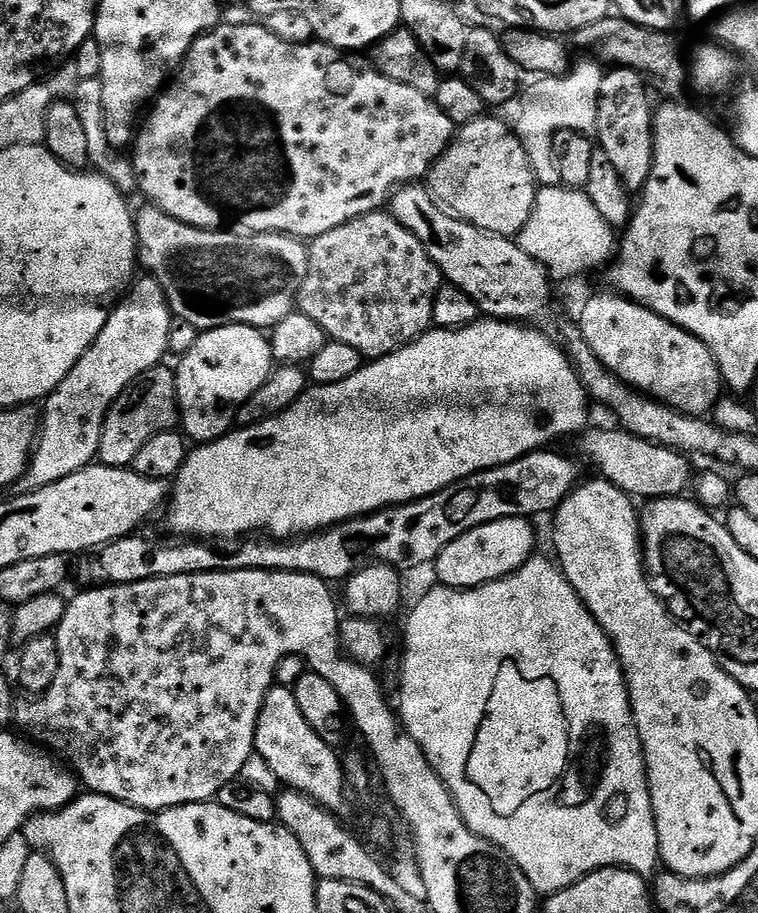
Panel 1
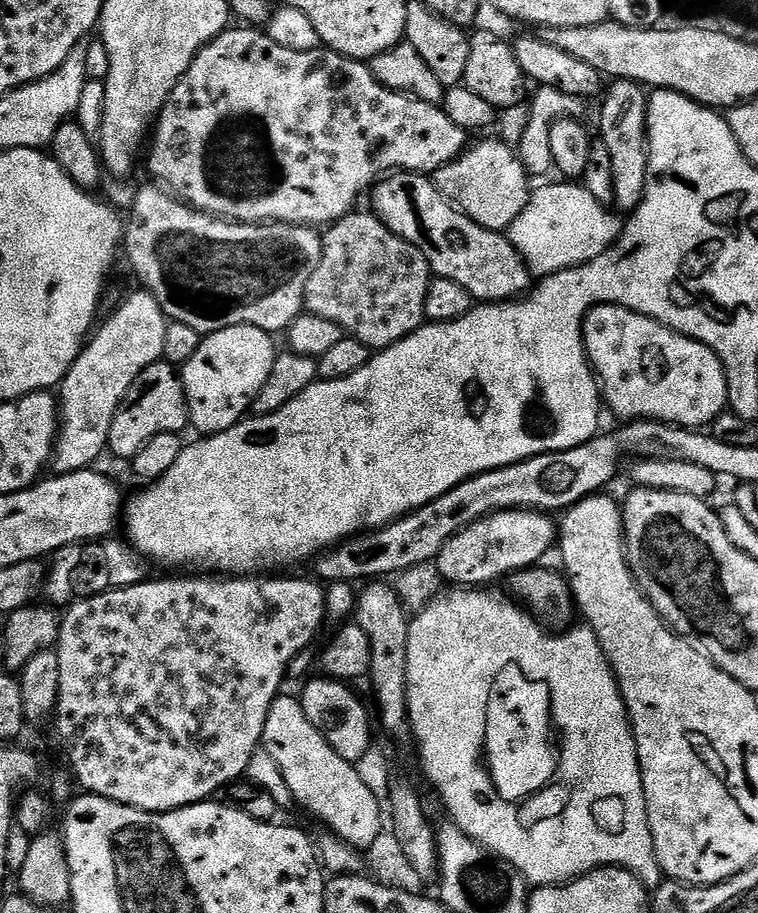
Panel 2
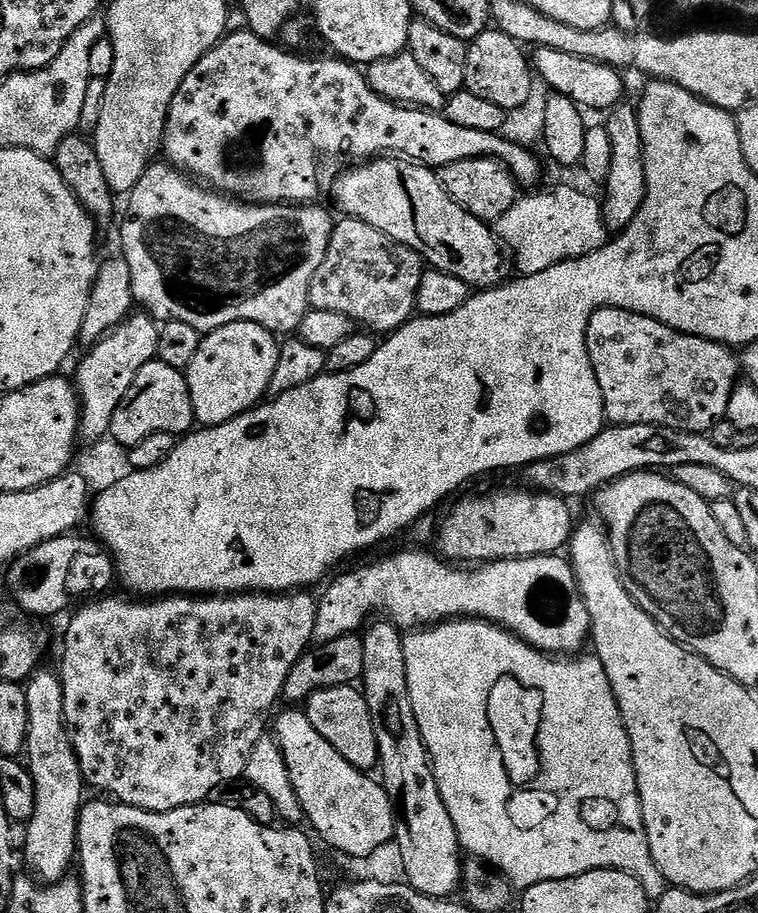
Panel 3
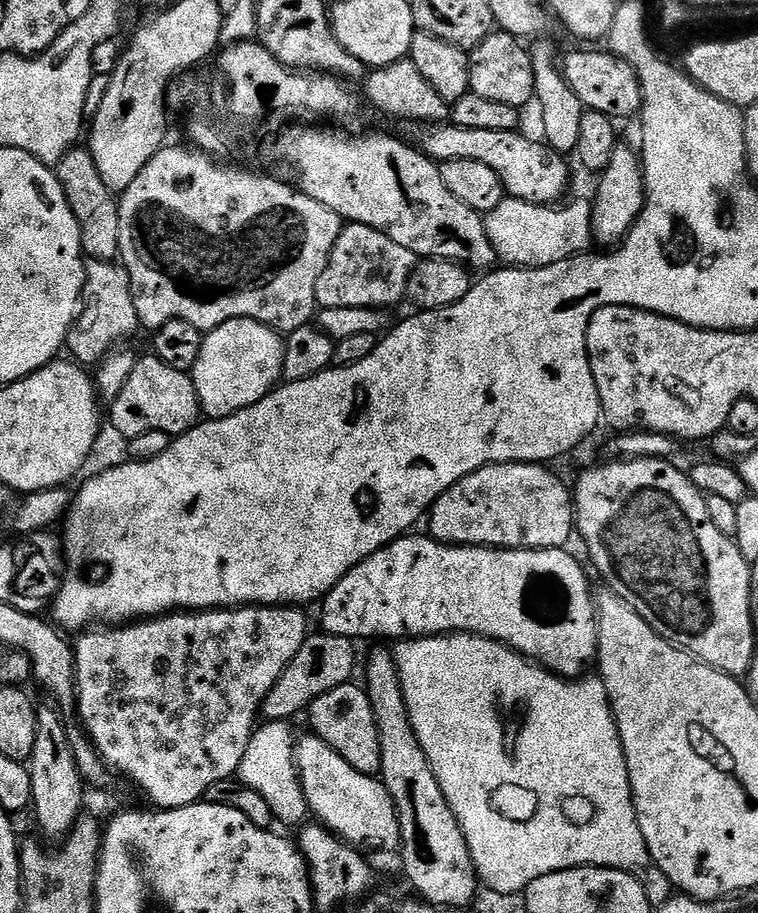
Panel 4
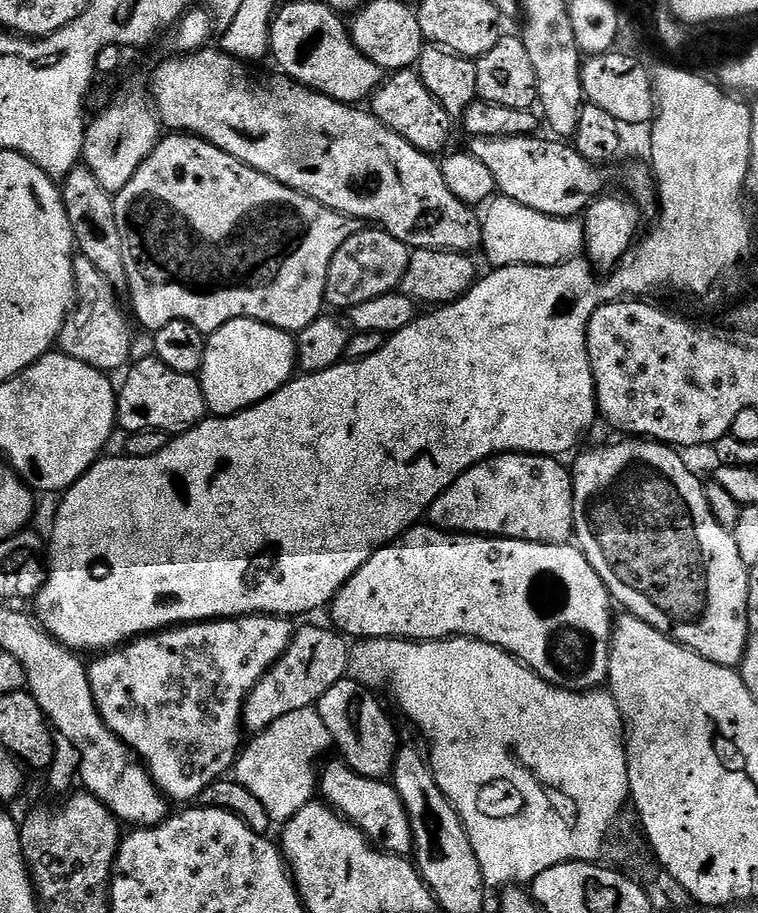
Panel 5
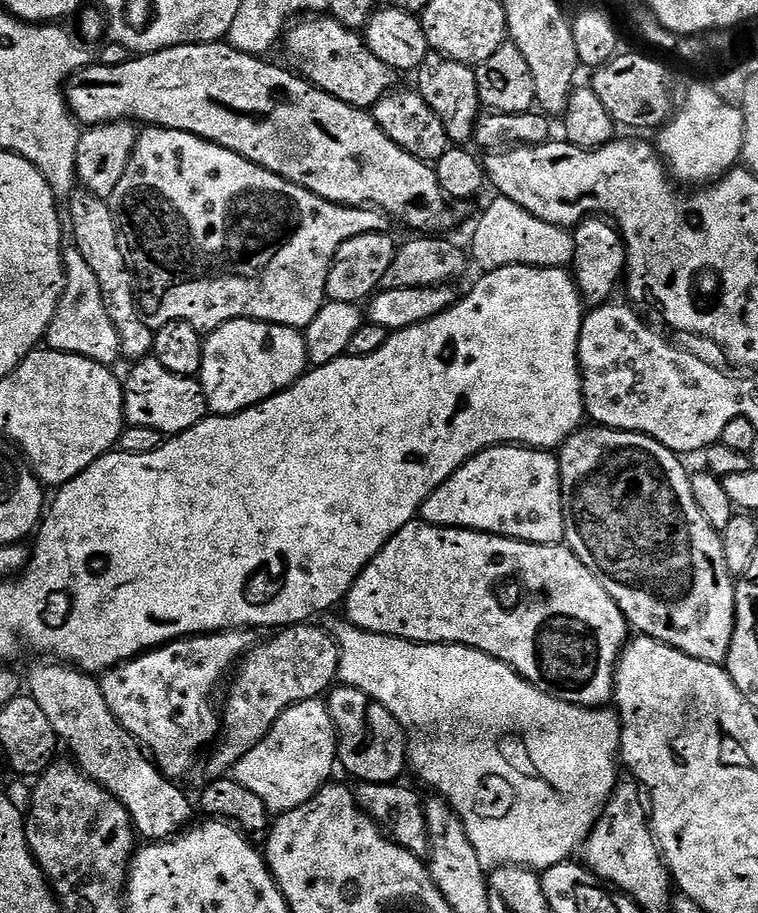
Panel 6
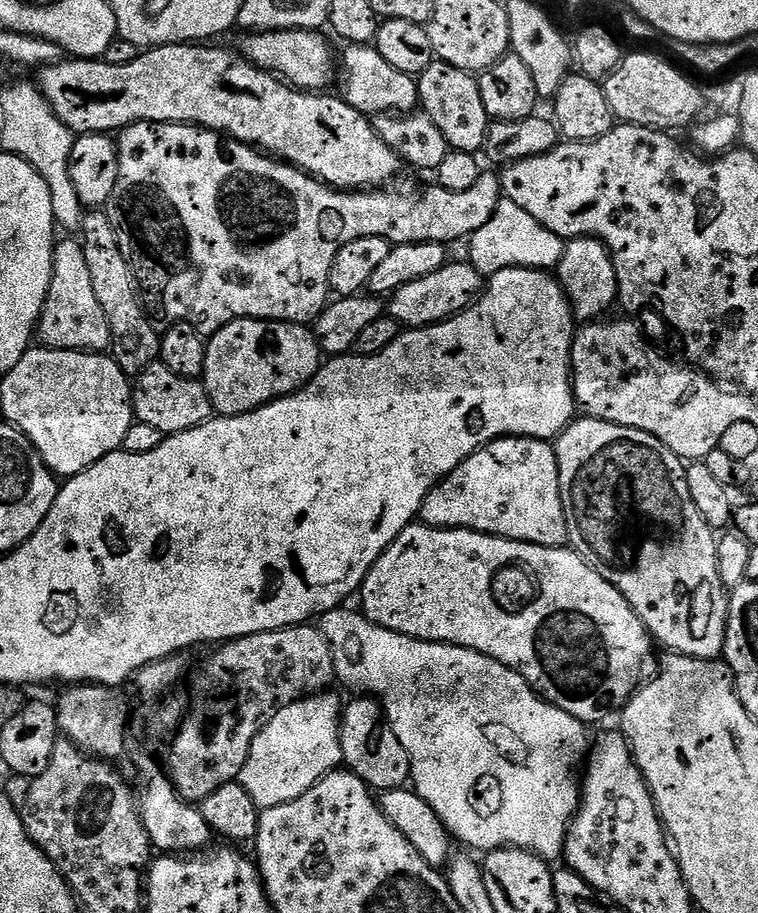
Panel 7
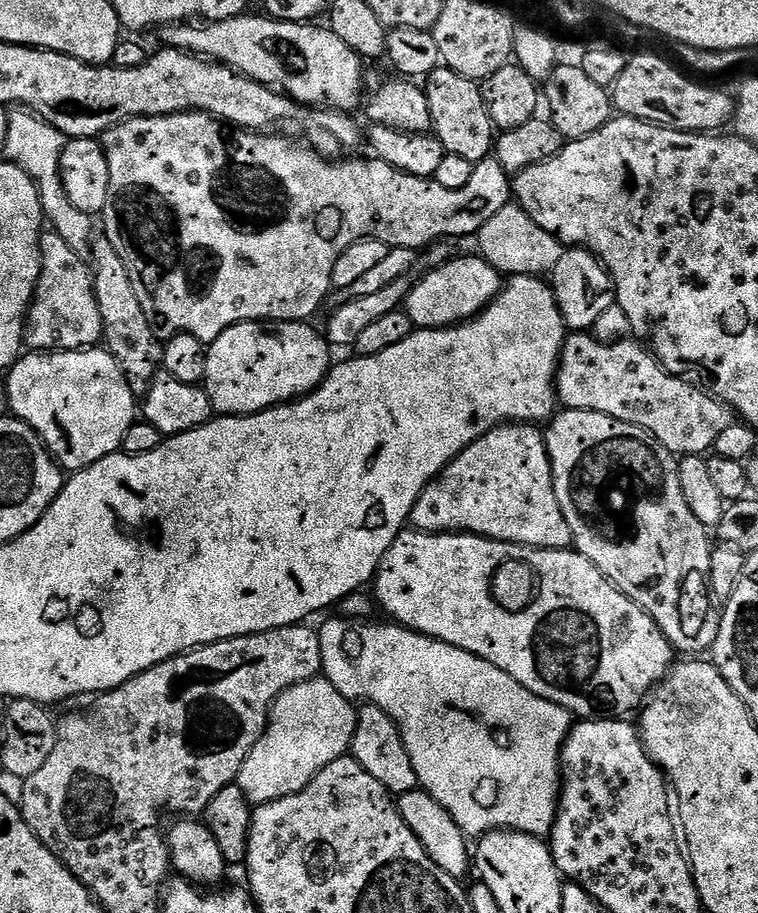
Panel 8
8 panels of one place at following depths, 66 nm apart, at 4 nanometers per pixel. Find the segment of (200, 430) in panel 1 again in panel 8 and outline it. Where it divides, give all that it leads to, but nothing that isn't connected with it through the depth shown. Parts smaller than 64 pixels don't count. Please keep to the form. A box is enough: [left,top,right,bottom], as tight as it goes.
[202,320,333,416]

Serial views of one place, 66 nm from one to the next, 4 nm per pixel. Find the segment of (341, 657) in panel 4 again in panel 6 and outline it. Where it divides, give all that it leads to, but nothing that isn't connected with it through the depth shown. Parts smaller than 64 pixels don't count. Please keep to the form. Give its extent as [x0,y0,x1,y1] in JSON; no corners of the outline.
[208,623,340,778]

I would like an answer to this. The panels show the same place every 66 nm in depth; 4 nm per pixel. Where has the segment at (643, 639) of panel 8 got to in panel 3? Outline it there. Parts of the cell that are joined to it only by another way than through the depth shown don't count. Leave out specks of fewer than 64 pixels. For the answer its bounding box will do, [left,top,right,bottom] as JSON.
[313,550,592,654]

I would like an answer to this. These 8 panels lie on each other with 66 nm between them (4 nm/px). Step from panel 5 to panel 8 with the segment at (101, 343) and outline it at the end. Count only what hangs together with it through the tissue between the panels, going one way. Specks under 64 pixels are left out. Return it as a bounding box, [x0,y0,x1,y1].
[24,231,104,352]

